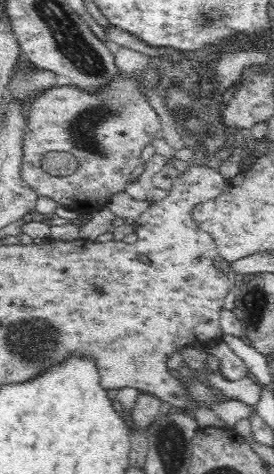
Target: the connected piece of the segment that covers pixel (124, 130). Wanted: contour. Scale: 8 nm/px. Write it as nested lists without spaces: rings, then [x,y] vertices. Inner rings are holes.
[[[152,64],[145,69],[141,68],[139,77],[131,77],[127,71],[117,70],[115,75],[111,75],[109,81],[99,87],[97,91],[85,91],[77,86],[63,85],[63,87],[53,87],[40,92],[38,97],[27,107],[26,121],[24,129],[24,140],[22,145],[21,175],[23,180],[35,190],[39,196],[54,199],[59,205],[77,212],[91,215],[100,211],[110,197],[122,191],[123,184],[131,179],[131,173],[140,161],[142,150],[149,141],[160,136],[159,116],[147,101],[147,91],[155,89],[155,85],[160,82],[161,75],[157,67]],[[47,151],[67,151],[77,159],[77,169],[73,175],[65,177],[53,177],[45,175],[39,167],[39,157]]]

